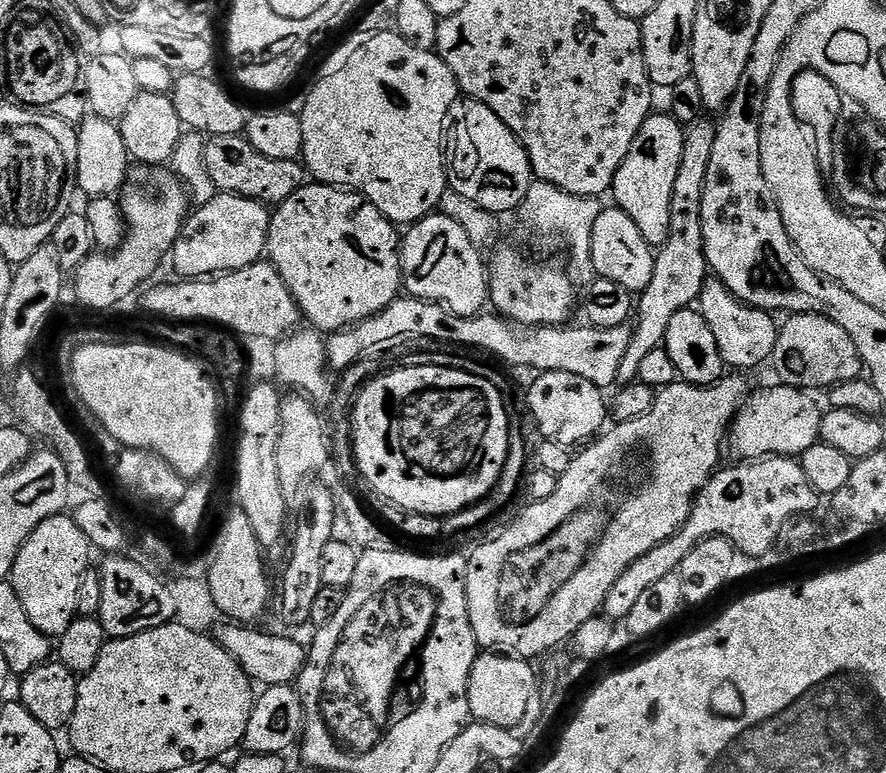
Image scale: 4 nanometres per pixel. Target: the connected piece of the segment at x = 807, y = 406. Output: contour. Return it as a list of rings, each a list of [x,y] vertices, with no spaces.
[[[775,386],[769,392],[760,392],[756,397],[753,395],[737,412],[730,429],[730,448],[748,462],[755,462],[770,456],[787,456],[799,458],[803,456],[810,446],[821,443],[820,425],[822,423],[822,411],[811,400],[807,391],[791,386]]]

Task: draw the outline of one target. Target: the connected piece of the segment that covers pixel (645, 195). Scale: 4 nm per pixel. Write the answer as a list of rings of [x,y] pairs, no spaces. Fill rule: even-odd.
[[[670,114],[648,116],[610,189],[610,196],[616,199],[615,207],[631,218],[642,238],[653,246],[662,246],[670,234],[670,194],[674,194],[674,178],[678,178],[678,166],[682,162],[684,134],[685,129]]]

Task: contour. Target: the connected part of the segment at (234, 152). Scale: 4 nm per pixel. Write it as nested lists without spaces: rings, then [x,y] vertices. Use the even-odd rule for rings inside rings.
[[[243,135],[211,137],[204,149],[206,170],[221,193],[259,200],[265,206],[279,206],[298,187],[297,165],[293,161],[271,160],[258,154],[258,150],[254,150],[252,143]]]

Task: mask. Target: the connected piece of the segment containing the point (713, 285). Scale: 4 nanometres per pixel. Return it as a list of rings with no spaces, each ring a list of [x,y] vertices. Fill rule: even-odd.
[[[709,282],[705,284],[703,290],[700,292],[700,299],[698,301],[698,311],[701,316],[704,317],[705,320],[707,320],[708,324],[712,328],[712,333],[714,334],[714,338],[718,342],[718,350],[722,354],[722,358],[724,359],[725,365],[729,369],[732,370],[740,370],[736,368],[756,368],[759,366],[759,364],[769,363],[769,361],[772,360],[772,351],[776,348],[776,338],[778,335],[778,324],[775,324],[773,317],[769,315],[767,311],[761,310],[759,308],[753,308],[752,305],[744,303],[743,300],[737,300],[735,296],[732,295],[731,292],[728,291],[727,288],[724,287],[723,284],[719,282]]]

